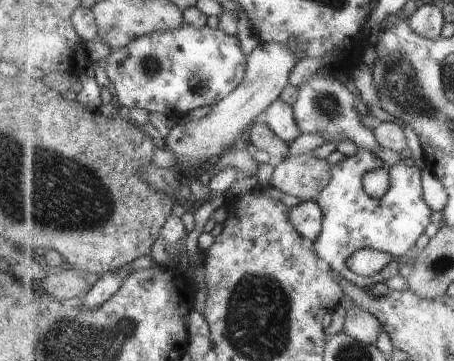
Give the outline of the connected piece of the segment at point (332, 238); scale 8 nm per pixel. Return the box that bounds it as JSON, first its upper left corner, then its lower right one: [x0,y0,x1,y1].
[313,147,435,289]

